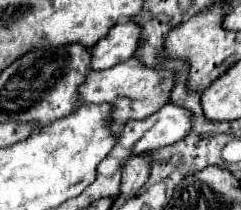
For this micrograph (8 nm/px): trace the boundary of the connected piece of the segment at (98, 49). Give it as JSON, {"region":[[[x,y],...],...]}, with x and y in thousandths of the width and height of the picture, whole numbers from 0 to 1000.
{"region":[[[556,105],[481,114],[440,162],[440,181],[423,181],[423,200],[407,200],[373,238],[373,257],[382,257],[373,324],[448,333],[448,324],[481,314],[490,295],[531,286],[564,248],[573,190],[581,190],[581,133]]]}

